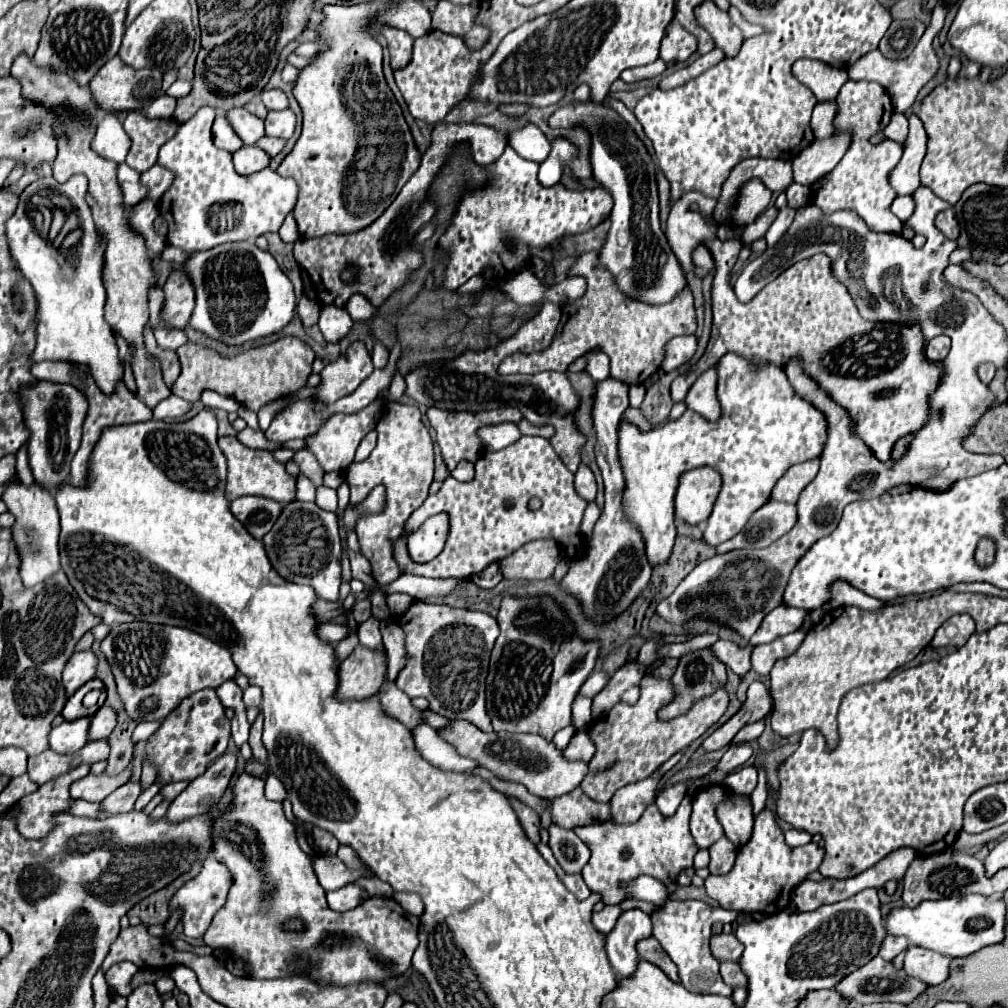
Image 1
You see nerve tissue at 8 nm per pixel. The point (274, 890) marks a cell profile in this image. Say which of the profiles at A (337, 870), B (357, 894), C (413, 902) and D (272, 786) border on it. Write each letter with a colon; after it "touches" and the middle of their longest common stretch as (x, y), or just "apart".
A: touches (317, 876)
B: touches (339, 911)
C: touches (403, 908)
D: touches (266, 796)

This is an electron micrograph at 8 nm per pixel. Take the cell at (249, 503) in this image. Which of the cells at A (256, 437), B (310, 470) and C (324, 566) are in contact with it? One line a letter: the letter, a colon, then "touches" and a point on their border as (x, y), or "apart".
A: apart
B: apart
C: touches (273, 523)

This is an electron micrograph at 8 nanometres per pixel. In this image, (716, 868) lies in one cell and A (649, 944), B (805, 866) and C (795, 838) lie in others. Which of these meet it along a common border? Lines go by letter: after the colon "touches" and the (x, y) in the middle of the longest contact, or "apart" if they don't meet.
A: apart
B: touches (731, 867)
C: apart

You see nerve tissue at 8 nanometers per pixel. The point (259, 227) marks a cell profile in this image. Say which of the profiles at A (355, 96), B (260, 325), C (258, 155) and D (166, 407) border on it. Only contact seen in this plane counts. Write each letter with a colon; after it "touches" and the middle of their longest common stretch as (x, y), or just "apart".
A: touches (295, 182)
B: touches (220, 244)
C: touches (244, 174)
D: apart

